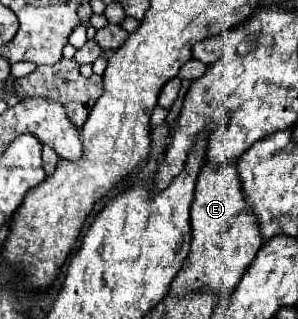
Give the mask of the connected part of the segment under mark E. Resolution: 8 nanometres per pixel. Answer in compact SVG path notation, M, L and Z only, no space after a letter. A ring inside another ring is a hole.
M235 164L221 170L209 166L201 168L195 200L191 204L191 232L191 252L173 278L169 294L173 294L173 298L177 298L177 294L189 294L189 290L217 290L223 296L231 294L261 248L257 218L245 204Z

